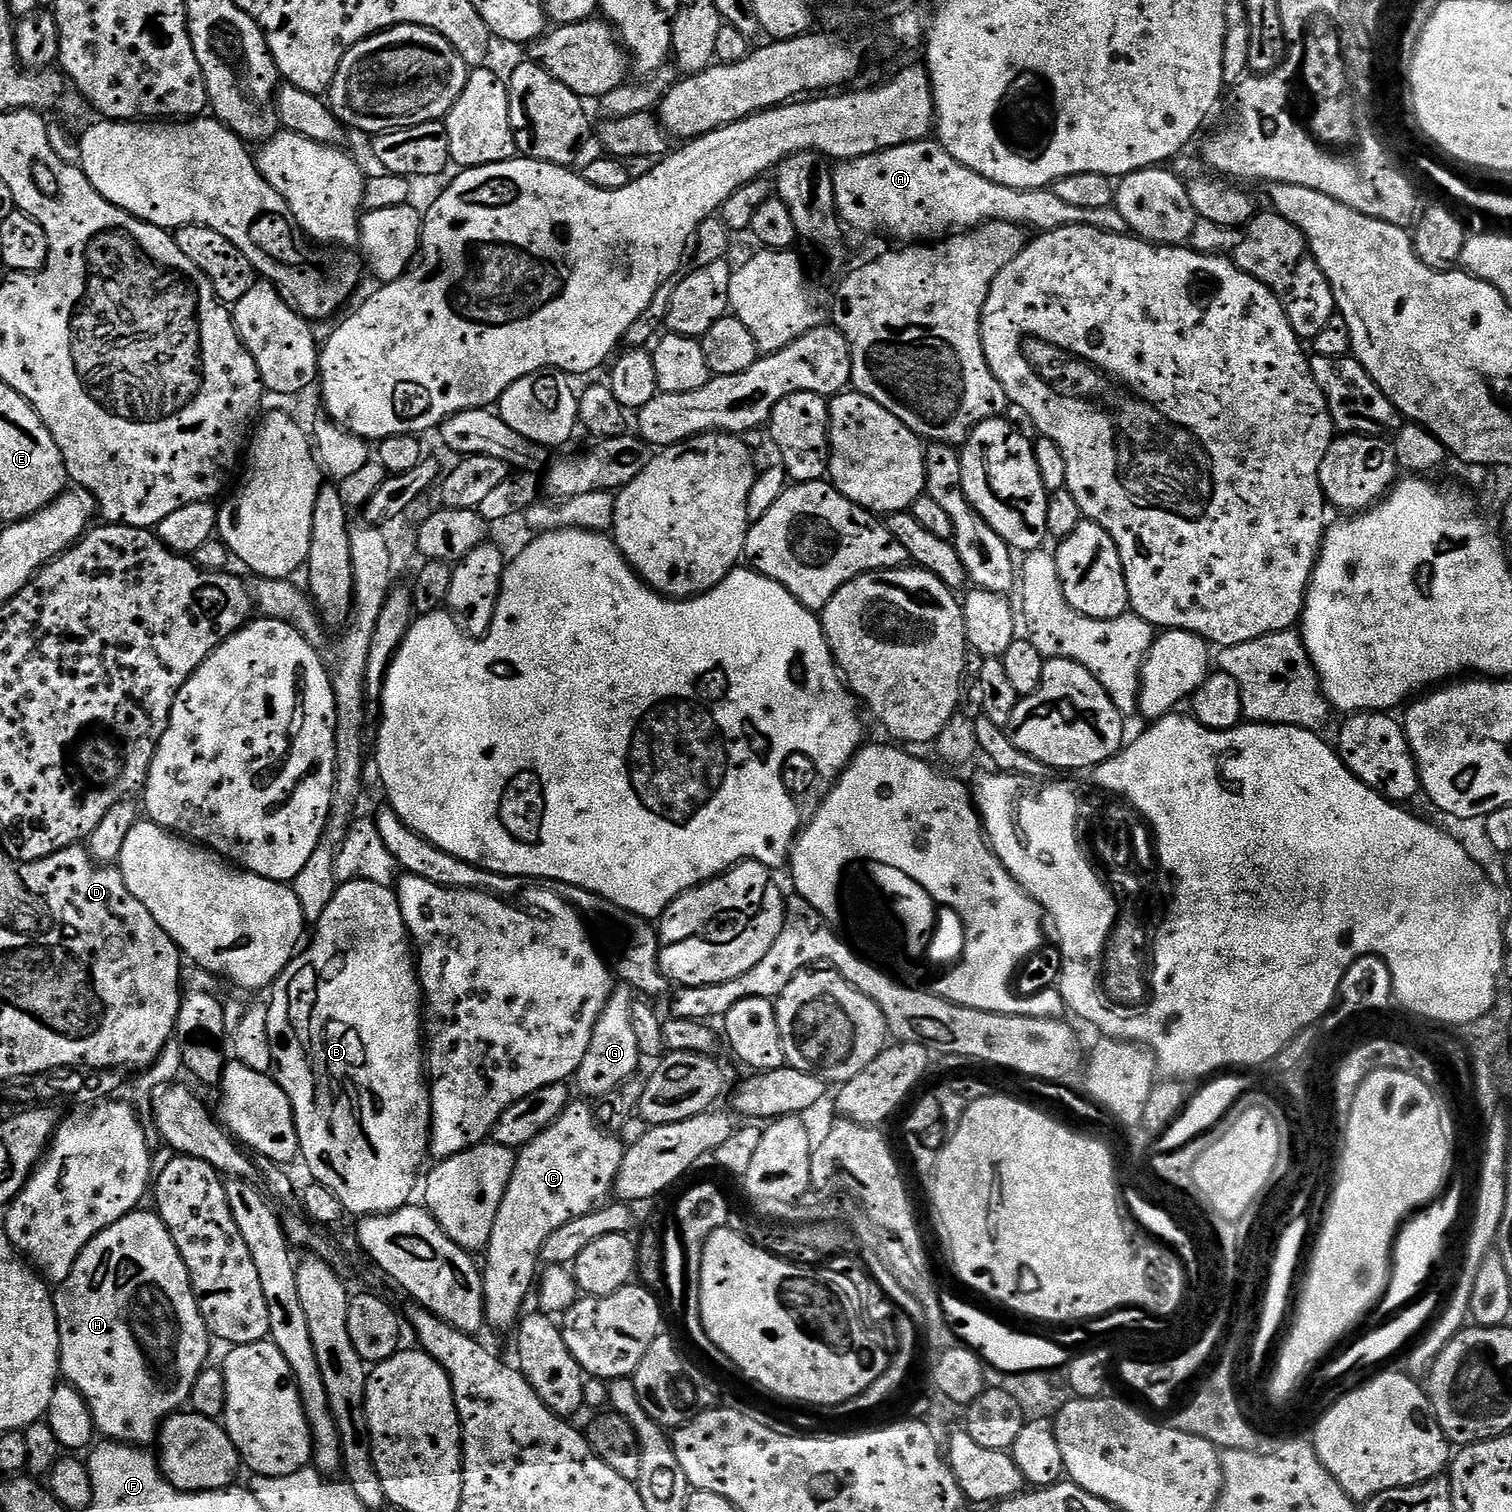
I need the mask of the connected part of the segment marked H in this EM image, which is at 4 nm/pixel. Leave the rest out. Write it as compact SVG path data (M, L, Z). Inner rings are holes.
M137 1210L128 1216L123 1216L118 1222L114 1222L114 1226L98 1233L82 1250L78 1262L74 1262L74 1270L70 1270L70 1278L66 1278L66 1282L59 1284L54 1292L58 1338L60 1339L60 1371L63 1379L76 1388L80 1397L87 1402L95 1431L99 1435L100 1432L104 1435L101 1437L117 1444L133 1446L148 1446L151 1440L153 1443L157 1439L160 1425L188 1404L188 1395L192 1393L194 1378L198 1378L198 1374L209 1363L210 1333L198 1310L198 1302L192 1289L190 1274L186 1270L186 1262L182 1254L178 1254L178 1246L174 1246L174 1238L168 1227L161 1222L160 1217L155 1211L144 1211Z

